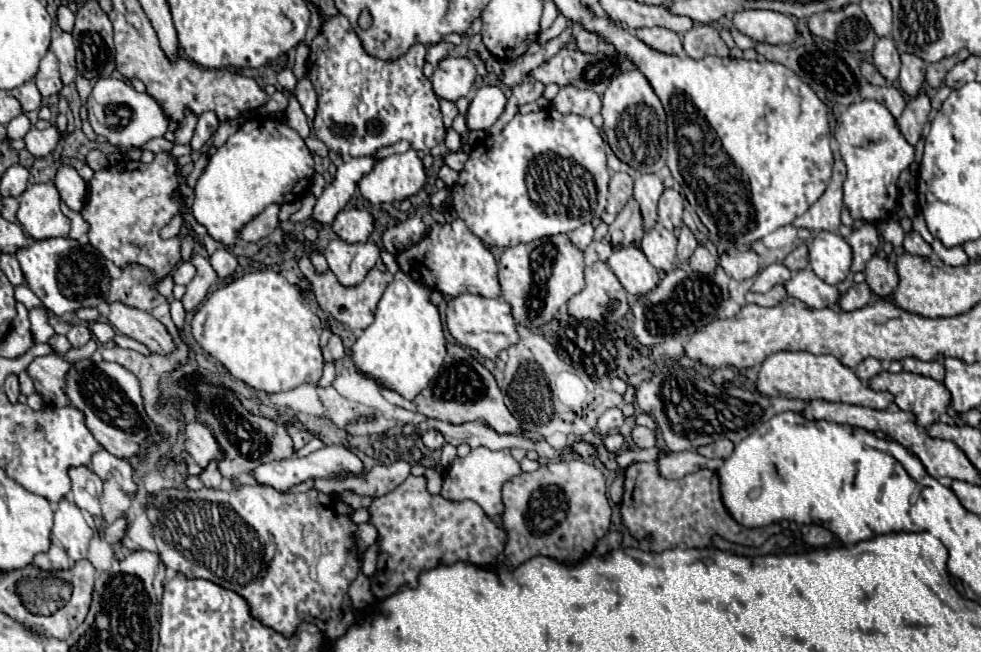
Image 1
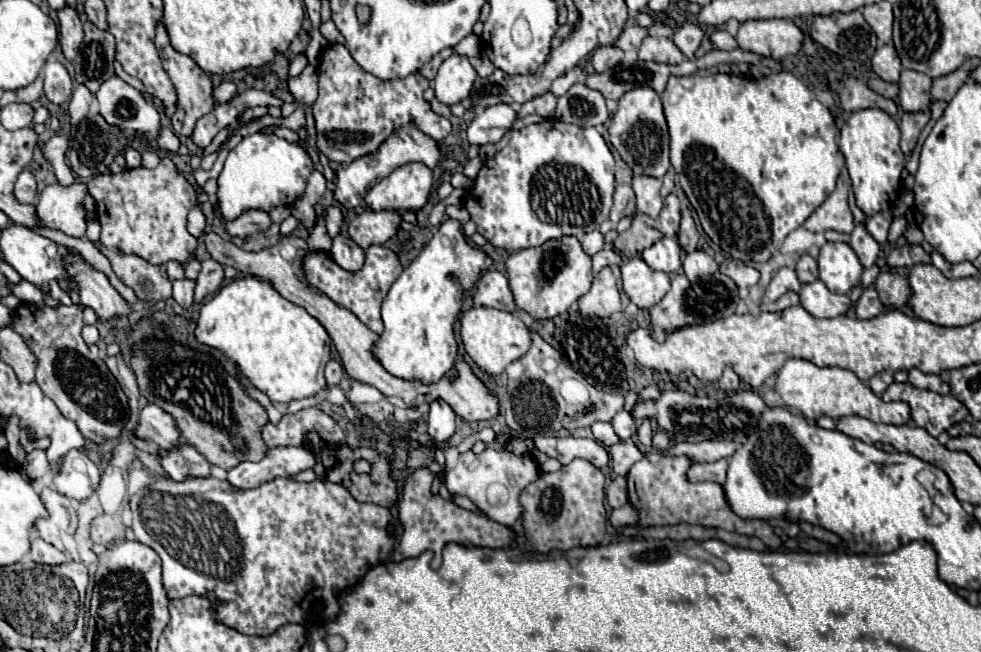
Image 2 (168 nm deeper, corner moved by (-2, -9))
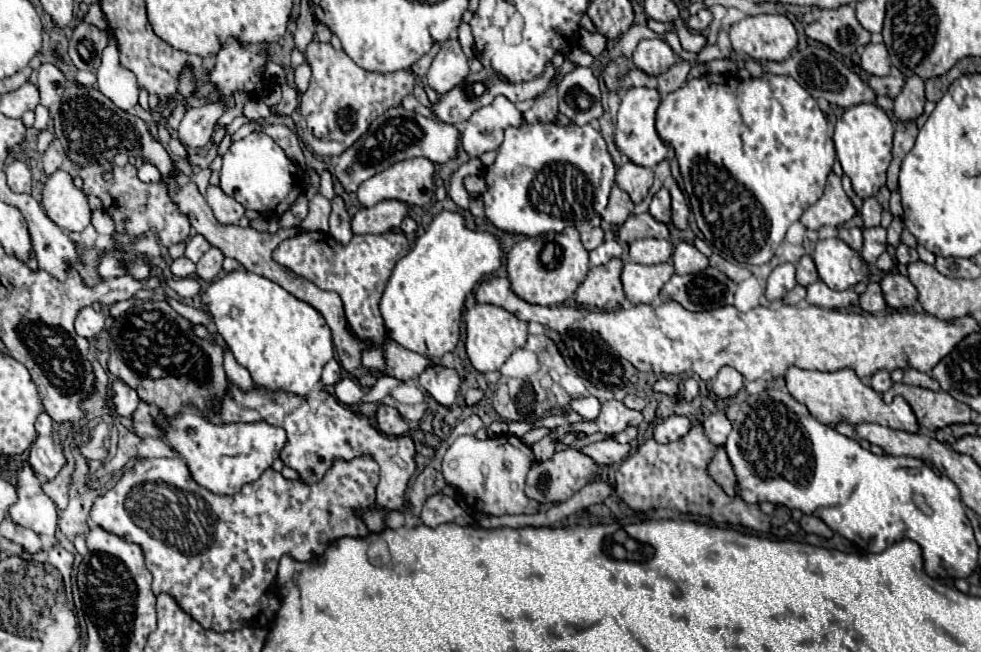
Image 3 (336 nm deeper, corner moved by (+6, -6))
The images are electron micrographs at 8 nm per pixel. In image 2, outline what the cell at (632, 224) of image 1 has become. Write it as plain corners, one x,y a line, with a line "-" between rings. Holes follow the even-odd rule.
634,215
632,227
618,235
618,239
614,241
614,247
626,257
634,257
634,255
642,253
646,247
650,247
652,243
656,243
660,237
662,237
662,233
658,229
650,227
646,223
644,215

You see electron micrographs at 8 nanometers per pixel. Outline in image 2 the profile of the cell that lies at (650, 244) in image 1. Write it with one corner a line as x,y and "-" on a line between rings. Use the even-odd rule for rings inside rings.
662,237
658,243
642,251
642,259
646,261
648,267
654,271
664,271
664,273
676,273
682,267
682,249
678,241
670,237

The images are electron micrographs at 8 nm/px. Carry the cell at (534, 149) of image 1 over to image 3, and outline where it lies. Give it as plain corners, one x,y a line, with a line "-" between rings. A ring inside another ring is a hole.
536,122
510,126
494,164
484,172
488,184
482,194
486,220
502,232
522,236
580,226
606,208
614,172
602,134
590,124
558,126
554,122

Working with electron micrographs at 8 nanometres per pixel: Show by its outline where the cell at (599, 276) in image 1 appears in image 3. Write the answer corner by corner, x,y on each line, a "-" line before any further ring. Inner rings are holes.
612,258
608,264
594,266
576,292
576,302
600,310
616,310
624,302
620,284
622,260

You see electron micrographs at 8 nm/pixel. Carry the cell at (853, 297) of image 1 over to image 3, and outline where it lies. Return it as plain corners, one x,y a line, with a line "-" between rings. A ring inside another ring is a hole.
870,282
870,284
868,284
866,292
860,296
860,308
862,308
864,312
870,312
870,314
874,314
874,312
884,312
884,310
886,310
886,302
884,302
884,298
882,298
880,284
876,284
876,282

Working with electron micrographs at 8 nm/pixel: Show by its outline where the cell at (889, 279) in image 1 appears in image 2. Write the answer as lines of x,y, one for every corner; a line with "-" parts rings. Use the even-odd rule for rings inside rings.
892,271
878,275
876,291
880,293
880,301
886,307
896,307
896,309
904,307
910,301
910,295
912,295
908,279
898,275
898,273
892,273

